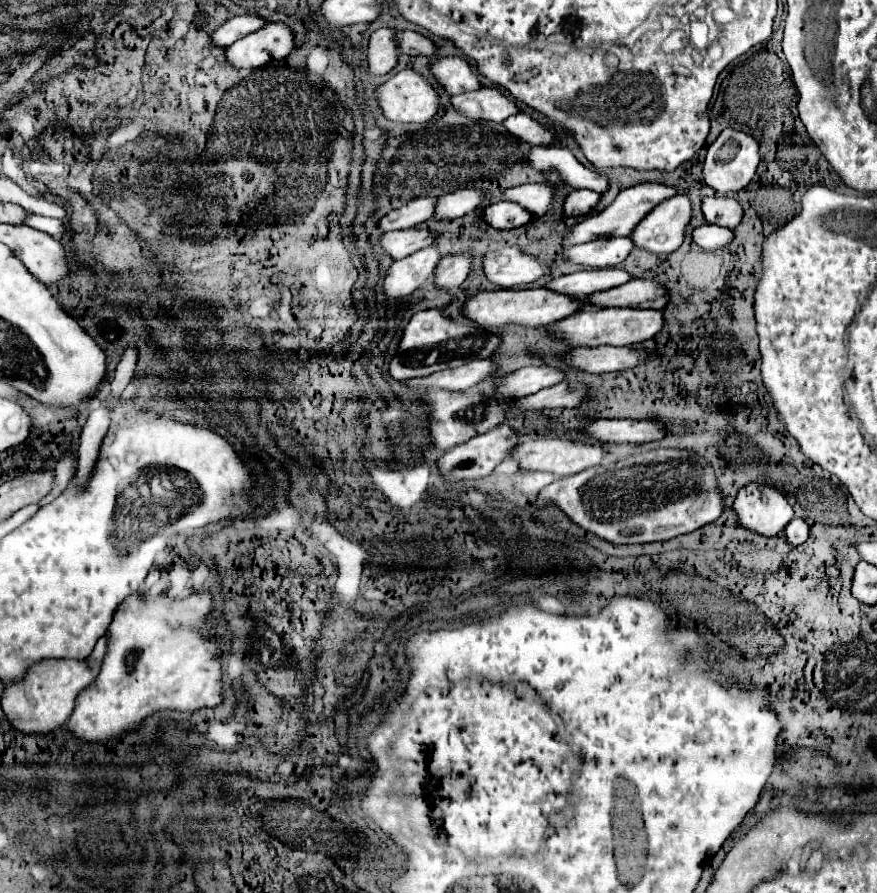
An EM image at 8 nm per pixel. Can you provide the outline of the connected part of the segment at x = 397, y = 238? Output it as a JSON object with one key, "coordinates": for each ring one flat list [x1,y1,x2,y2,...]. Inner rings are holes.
{"coordinates":[[407,228,407,230,395,230,395,232,383,234,383,238,379,240,379,246,393,260,401,260,401,258,413,254,415,250,431,246,435,242,435,238,437,238,437,234,431,230]]}

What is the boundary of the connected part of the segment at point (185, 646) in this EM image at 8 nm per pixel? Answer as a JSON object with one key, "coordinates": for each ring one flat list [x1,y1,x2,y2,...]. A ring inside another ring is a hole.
{"coordinates":[[211,594,189,596,181,602,163,600,163,602,145,602,141,598,127,598,123,606,115,612,115,618,107,630,109,650,103,658,103,666,95,682,77,698,77,706,67,722,69,730,87,742,107,742,123,732,137,728,147,716,161,710,175,712,195,712,199,708,213,708,223,702,221,698,221,662,219,646,211,636,203,636,209,628,207,614,211,606]]}

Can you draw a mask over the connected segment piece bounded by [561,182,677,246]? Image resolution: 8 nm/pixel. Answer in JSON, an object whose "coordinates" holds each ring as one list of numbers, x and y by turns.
{"coordinates":[[637,184,633,188,621,190,617,194,617,198,601,212,587,216,585,220,577,222,575,226,569,228,569,232,563,236,561,246,575,246,575,244,583,244,583,242,591,242,591,240,599,240,599,238,617,238,617,236,629,236,631,230,635,228,635,222,639,222,639,218,643,218,643,214,647,214,647,210,651,210,651,206,663,202,663,198,675,196,677,190,665,184]]}

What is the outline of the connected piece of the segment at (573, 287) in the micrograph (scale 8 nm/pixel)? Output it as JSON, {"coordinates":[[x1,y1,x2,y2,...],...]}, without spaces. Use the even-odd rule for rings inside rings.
{"coordinates":[[603,268,603,270,579,270,573,274,565,274,545,284,547,290,567,294,567,296,587,296,599,290,607,290,611,286,619,286,623,282,633,280,625,270,619,268]]}

